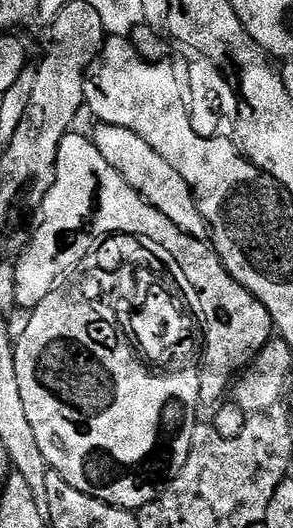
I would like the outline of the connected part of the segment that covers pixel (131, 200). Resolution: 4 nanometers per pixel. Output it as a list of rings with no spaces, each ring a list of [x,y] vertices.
[[[72,132],[61,140],[55,161],[55,179],[43,201],[31,244],[17,258],[16,305],[24,306],[27,312],[39,306],[41,300],[63,282],[60,273],[83,254],[86,239],[102,232],[109,224],[116,230],[149,232],[151,238],[167,250],[165,260],[173,250],[173,264],[166,269],[179,266],[179,274],[187,278],[187,286],[191,286],[191,290],[199,294],[199,302],[203,302],[203,309],[197,314],[207,333],[207,359],[199,370],[199,400],[204,407],[218,407],[236,375],[250,366],[263,347],[272,341],[273,323],[269,312],[223,267],[219,255],[204,239],[190,238],[181,232],[169,216],[161,216],[157,208],[150,206],[134,188],[125,184],[123,177],[109,168],[105,156],[101,156],[88,135],[86,138]]]

